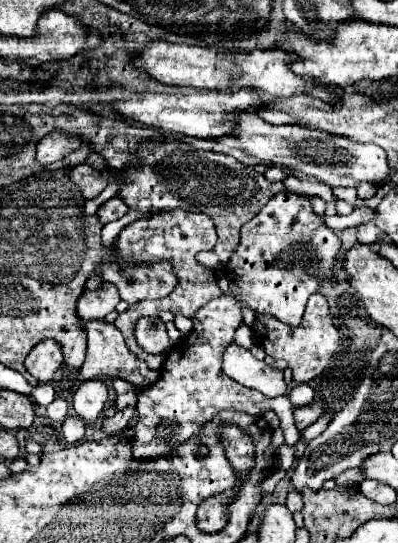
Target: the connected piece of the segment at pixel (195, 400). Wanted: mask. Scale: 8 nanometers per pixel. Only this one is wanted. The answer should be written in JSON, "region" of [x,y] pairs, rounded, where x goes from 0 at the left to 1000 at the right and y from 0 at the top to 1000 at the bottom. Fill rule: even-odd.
{"region":[[[575,543],[535,551],[485,580],[485,610],[460,617],[425,643],[405,672],[405,705],[394,705],[394,713],[379,713],[374,720],[349,724],[349,775],[334,786],[339,805],[329,812],[339,845],[389,845],[420,838],[445,823],[445,816],[490,801],[490,794],[505,790],[505,779],[520,779],[545,757],[560,753],[601,753],[626,764],[661,764],[681,753],[701,770],[716,818],[739,821],[751,812],[754,796],[739,773],[741,751],[719,729],[666,735],[666,727],[606,713],[595,702],[560,687],[555,661],[565,639],[575,632],[590,632],[590,610],[606,599],[606,562]],[[364,786],[384,794],[364,794]]]}

